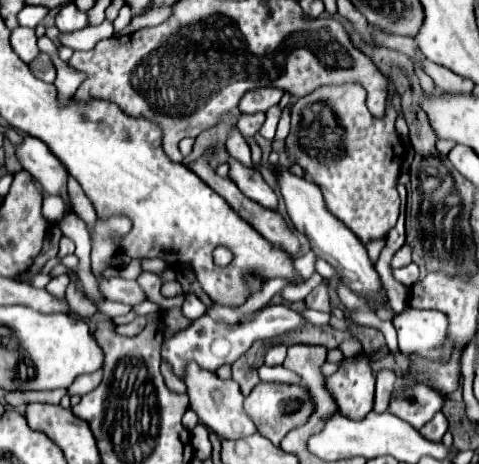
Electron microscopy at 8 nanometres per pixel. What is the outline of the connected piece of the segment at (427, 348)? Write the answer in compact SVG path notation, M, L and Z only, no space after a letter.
M407 307L393 317L401 353L429 361L451 359L453 343L447 335L447 317L441 311L421 311Z

